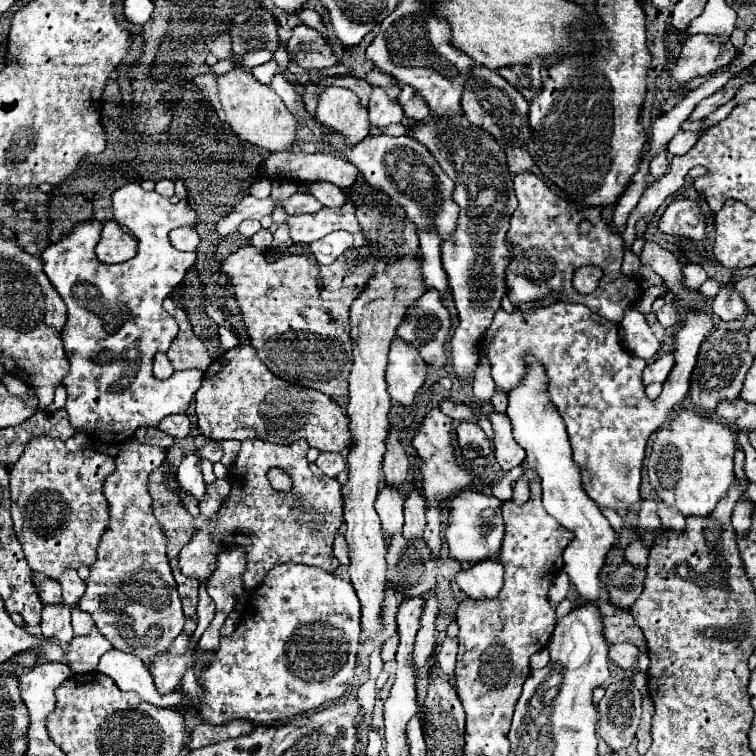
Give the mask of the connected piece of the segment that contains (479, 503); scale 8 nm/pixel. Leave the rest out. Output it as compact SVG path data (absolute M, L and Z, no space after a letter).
M460 492L450 500L450 518L446 530L450 558L458 560L464 566L474 566L482 560L496 558L496 552L502 548L504 540L504 522L500 506L502 502L496 496L486 496L482 492Z

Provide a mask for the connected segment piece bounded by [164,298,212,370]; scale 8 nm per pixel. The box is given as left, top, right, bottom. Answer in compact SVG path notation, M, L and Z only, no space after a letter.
M170 298L164 300L164 308L166 312L178 322L180 326L180 332L176 336L176 340L172 342L170 350L168 350L168 356L170 360L178 360L174 364L182 364L180 360L192 360L192 368L202 368L206 370L210 364L212 364L212 358L204 346L204 342L194 334L192 330L192 324L186 316L186 312L182 308L178 308Z

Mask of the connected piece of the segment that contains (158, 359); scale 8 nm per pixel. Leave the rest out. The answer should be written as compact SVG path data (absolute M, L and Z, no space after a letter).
M158 352L158 354L154 356L154 378L156 378L156 380L170 378L172 372L174 372L174 368L172 368L172 362L168 360L168 356L162 354L162 352Z

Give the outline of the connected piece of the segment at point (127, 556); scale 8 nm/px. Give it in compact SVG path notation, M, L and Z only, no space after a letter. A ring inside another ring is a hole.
M130 438L120 446L116 456L116 470L104 482L104 494L110 504L110 524L98 548L98 560L90 568L90 578L86 580L86 592L78 602L82 612L88 612L98 632L110 640L116 650L138 656L146 668L150 668L152 658L160 656L170 648L176 636L184 630L184 612L176 592L176 582L170 570L170 562L166 556L166 532L160 530L160 524L152 514L152 498L148 494L148 476L156 470L166 458L166 450L160 446L140 444L136 438Z

